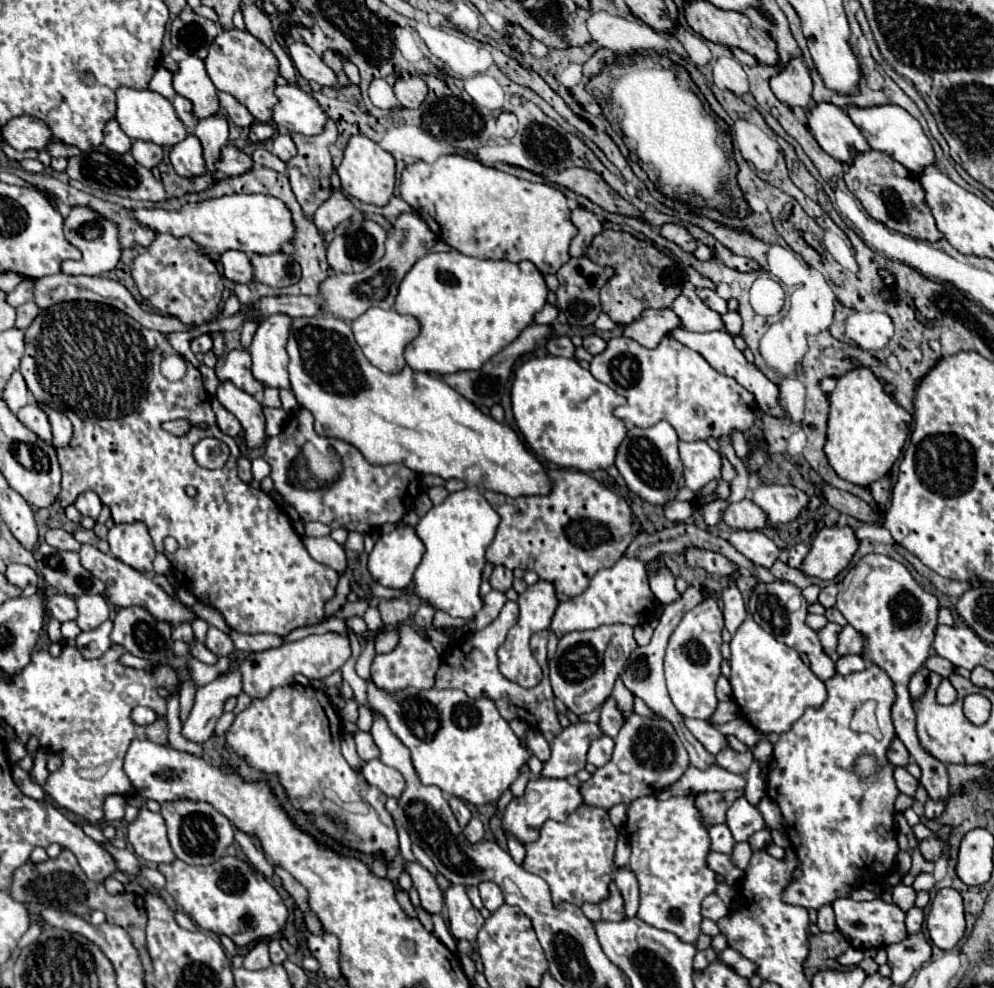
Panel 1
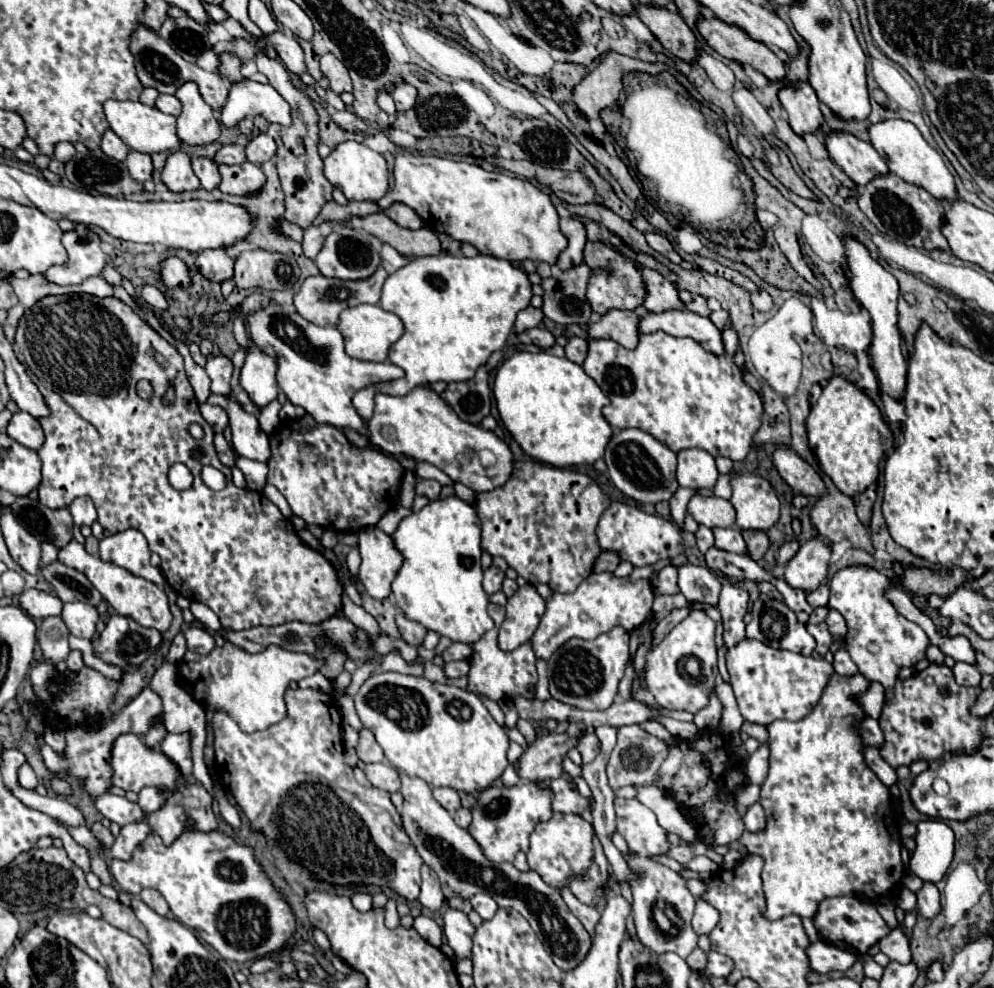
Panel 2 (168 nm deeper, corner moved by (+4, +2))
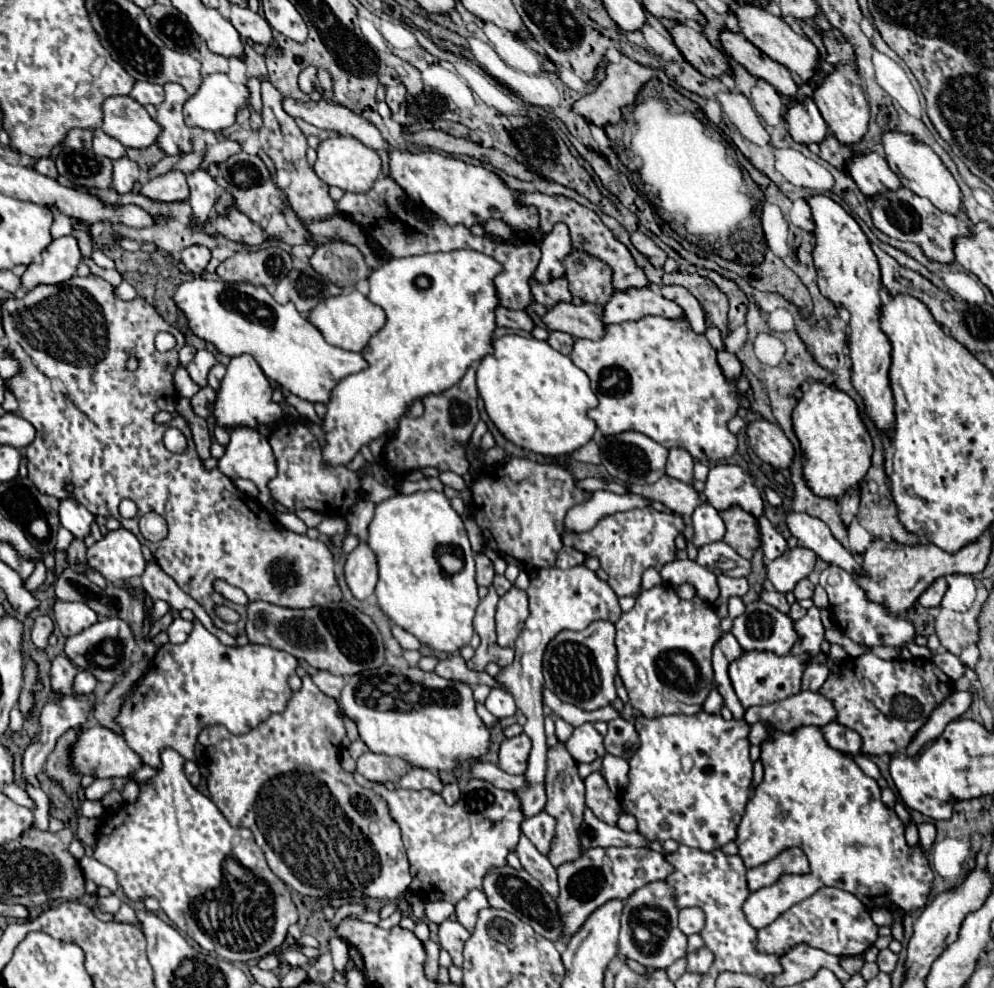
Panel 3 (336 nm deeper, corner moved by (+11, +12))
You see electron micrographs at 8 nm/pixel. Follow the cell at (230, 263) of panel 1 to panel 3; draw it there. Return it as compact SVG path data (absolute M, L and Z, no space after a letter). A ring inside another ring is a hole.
M189 246L189 248L185 248L181 252L181 262L195 276L203 274L203 270L205 270L205 266L207 266L209 260L211 260L211 252L205 246Z

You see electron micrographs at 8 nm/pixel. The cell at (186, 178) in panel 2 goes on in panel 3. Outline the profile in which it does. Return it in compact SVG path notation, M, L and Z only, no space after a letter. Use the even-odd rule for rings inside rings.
M167 172L165 176L159 176L157 180L151 180L143 184L141 194L155 202L187 202L189 198L189 186L183 172Z

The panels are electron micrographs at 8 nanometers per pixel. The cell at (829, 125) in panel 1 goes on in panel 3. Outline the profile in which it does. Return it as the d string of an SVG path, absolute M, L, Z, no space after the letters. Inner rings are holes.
M865 154L865 156L855 158L849 174L855 180L857 188L867 198L875 198L875 196L885 194L889 190L899 190L901 188L899 178L889 168L885 158L879 156L879 154Z

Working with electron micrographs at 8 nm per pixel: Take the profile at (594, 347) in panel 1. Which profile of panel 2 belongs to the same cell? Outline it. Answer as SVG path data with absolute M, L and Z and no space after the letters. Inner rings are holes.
M578 336L570 338L570 342L566 344L566 358L576 364L582 364L586 360L586 354L588 354L588 342Z

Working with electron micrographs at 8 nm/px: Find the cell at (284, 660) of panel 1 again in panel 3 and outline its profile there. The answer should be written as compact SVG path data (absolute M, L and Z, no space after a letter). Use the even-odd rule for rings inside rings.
M195 618L193 632L183 644L163 644L157 648L149 670L139 678L139 682L135 682L133 690L125 696L121 710L115 716L115 722L121 726L127 746L133 752L137 752L141 762L147 766L159 768L161 752L165 748L177 750L185 760L195 760L193 748L203 728L221 724L231 734L241 736L251 728L255 728L261 720L269 718L271 714L283 712L293 694L287 684L287 678L295 674L295 668L297 668L297 658L277 648L269 648L261 644L249 644L239 648L223 646L219 638L211 634Z

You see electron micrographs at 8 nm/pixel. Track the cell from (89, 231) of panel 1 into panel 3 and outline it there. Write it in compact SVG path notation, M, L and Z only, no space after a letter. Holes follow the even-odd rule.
M73 236L53 240L43 252L41 264L29 264L21 276L21 286L33 290L39 284L63 284L77 272L81 252Z

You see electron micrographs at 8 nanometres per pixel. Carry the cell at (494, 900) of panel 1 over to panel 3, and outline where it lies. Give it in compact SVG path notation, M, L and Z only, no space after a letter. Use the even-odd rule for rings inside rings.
M473 890L469 892L457 906L455 906L455 916L457 916L457 922L467 928L469 932L473 932L475 928L475 922L477 922L477 914L479 910L483 908L489 908L489 902L485 898L485 894L481 890Z

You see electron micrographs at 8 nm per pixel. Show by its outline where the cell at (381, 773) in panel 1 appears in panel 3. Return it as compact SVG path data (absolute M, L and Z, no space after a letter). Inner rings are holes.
M365 752L357 760L357 772L373 782L395 782L409 770L409 764L397 756L381 756Z

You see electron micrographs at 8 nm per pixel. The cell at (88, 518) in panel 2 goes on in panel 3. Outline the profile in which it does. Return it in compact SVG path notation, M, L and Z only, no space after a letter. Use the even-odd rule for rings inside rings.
M62 500L59 506L59 520L63 528L67 528L75 538L83 540L91 532L95 516L73 500Z

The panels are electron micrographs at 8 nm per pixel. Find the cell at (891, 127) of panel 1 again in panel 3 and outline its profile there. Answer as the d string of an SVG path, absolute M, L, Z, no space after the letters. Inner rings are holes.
M887 132L883 136L883 146L885 146L885 158L889 162L889 168L897 174L897 178L901 180L901 184L905 188L909 188L917 196L927 198L941 212L947 212L947 214L963 212L961 190L959 190L955 178L951 176L951 172L943 166L943 162L939 160L939 156L927 144L917 142L917 140L913 142L913 138L907 136L907 134Z

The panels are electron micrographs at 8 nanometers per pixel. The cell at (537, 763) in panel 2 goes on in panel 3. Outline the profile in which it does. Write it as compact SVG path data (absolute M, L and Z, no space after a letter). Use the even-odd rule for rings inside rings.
M519 734L515 738L503 740L499 748L499 762L497 766L507 774L523 774L529 756L529 738Z

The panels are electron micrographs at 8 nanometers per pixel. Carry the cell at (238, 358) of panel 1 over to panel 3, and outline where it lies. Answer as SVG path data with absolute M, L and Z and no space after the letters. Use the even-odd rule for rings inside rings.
M199 350L199 352L195 354L195 358L187 364L187 372L189 372L189 376L191 376L191 380L193 380L195 384L205 386L205 384L207 384L207 372L209 372L209 368L211 368L213 364L217 364L215 356L213 356L209 350Z

